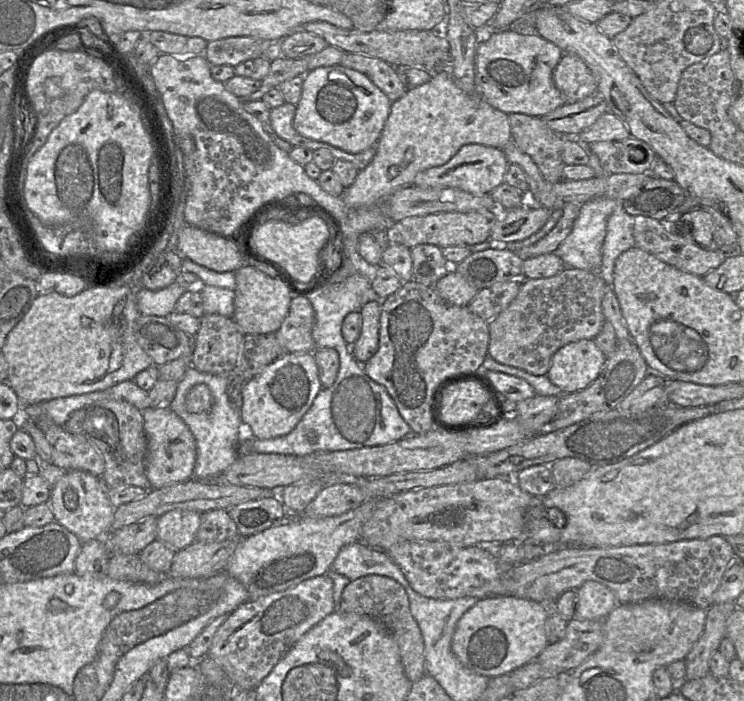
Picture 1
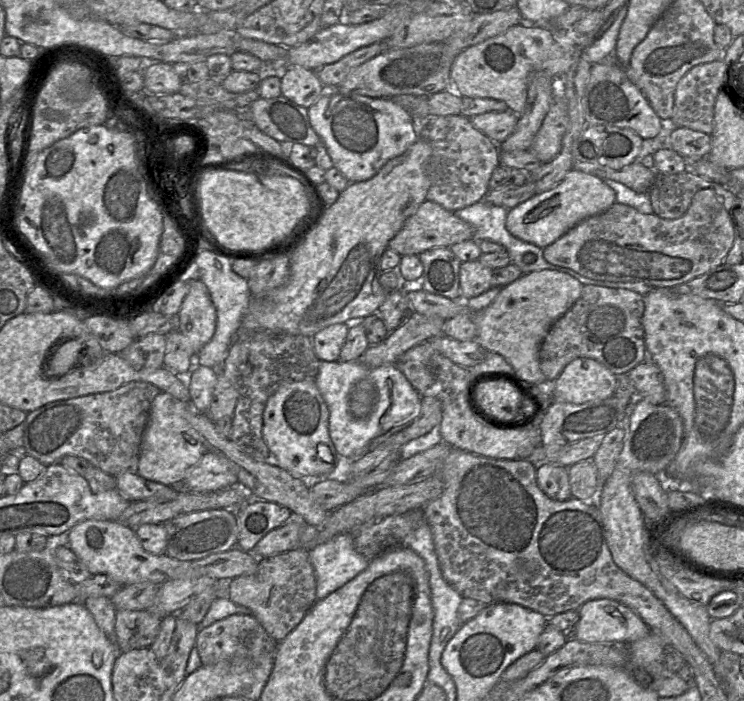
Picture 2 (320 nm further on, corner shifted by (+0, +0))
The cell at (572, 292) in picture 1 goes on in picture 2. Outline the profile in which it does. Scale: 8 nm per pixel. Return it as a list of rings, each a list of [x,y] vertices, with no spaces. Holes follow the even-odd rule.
[[[583,285],[580,297],[550,328],[539,350],[539,363],[548,382],[553,382],[576,358],[591,358],[614,375],[627,374],[646,359],[642,316],[644,296],[627,289]]]

